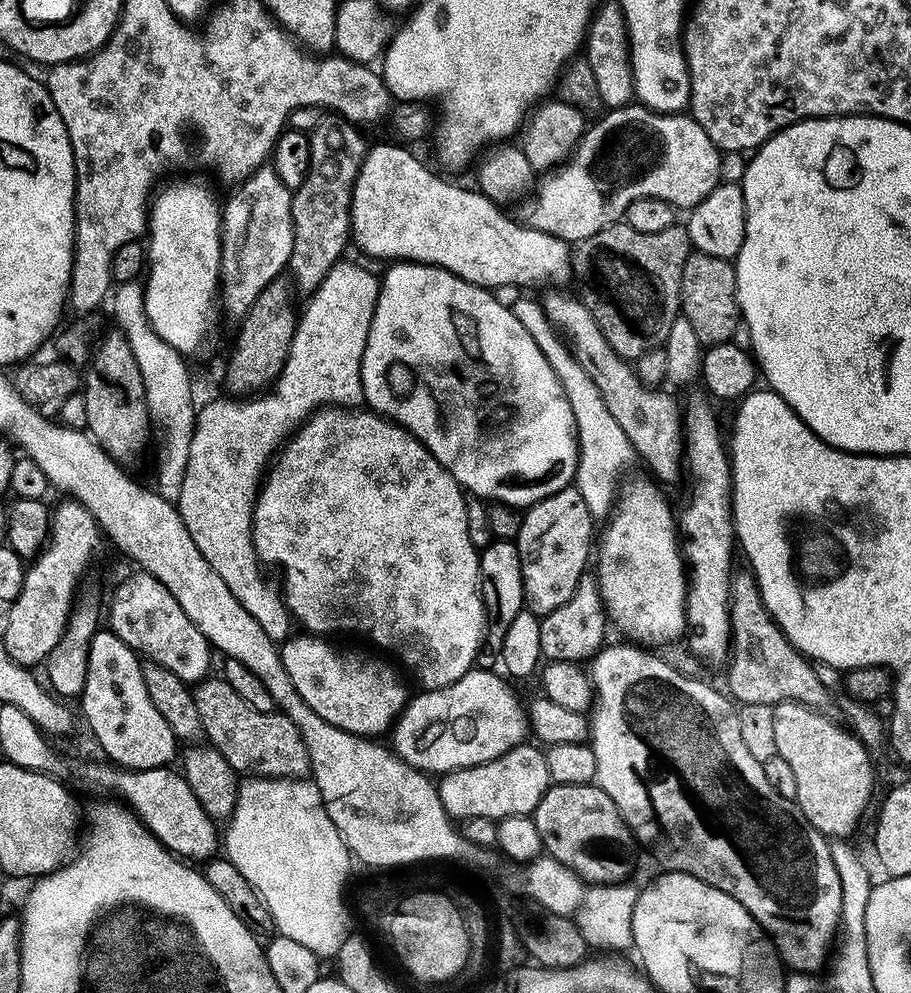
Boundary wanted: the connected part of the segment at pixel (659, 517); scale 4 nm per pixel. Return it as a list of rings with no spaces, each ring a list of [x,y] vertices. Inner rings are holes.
[[[625,479],[619,485],[618,495],[611,505],[610,515],[607,517],[608,525],[604,528],[604,533],[599,533],[598,536],[598,556],[600,552],[600,565],[594,568],[594,575],[598,581],[598,591],[600,599],[604,601],[604,610],[609,621],[612,620],[625,632],[627,639],[632,642],[639,642],[641,645],[649,646],[648,644],[668,644],[671,640],[676,640],[680,635],[685,635],[684,628],[689,627],[688,623],[688,574],[684,563],[684,553],[682,551],[682,537],[678,531],[678,516],[668,505],[666,497],[660,493],[660,488],[656,484],[651,484],[648,480],[628,480]]]

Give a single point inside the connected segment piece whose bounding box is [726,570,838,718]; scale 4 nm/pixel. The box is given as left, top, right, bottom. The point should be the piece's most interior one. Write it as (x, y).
(764, 667)

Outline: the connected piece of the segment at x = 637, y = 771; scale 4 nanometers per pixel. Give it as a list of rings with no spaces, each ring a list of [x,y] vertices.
[[[628,642],[623,643],[616,644],[613,648],[611,646],[601,648],[590,661],[594,693],[594,707],[590,712],[590,743],[596,763],[595,783],[603,792],[610,794],[614,806],[618,806],[633,836],[643,847],[645,844],[665,864],[663,867],[667,871],[685,872],[730,894],[756,919],[772,947],[775,948],[776,955],[793,973],[819,973],[829,963],[830,953],[833,951],[834,941],[837,939],[838,929],[842,924],[842,882],[839,881],[838,870],[835,869],[829,841],[802,815],[793,801],[782,798],[782,794],[778,794],[778,790],[774,790],[774,786],[766,782],[763,764],[760,764],[746,750],[745,743],[742,742],[737,705],[721,689],[720,693],[718,689],[711,688],[704,680],[683,676],[678,669],[671,668],[662,657],[647,656],[644,653],[647,651],[643,647],[633,646]]]

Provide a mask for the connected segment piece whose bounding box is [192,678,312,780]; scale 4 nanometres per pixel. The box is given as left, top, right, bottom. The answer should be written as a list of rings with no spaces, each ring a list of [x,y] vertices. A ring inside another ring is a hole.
[[[205,678],[195,685],[192,694],[194,706],[198,706],[198,714],[202,718],[207,743],[220,751],[222,758],[226,758],[226,762],[230,762],[230,766],[237,774],[274,780],[307,777],[312,767],[312,759],[298,726],[294,726],[294,722],[279,710],[275,712],[254,710],[254,706],[242,702],[242,698],[238,698],[238,694],[234,694],[234,686],[230,686],[223,678],[212,679]]]

